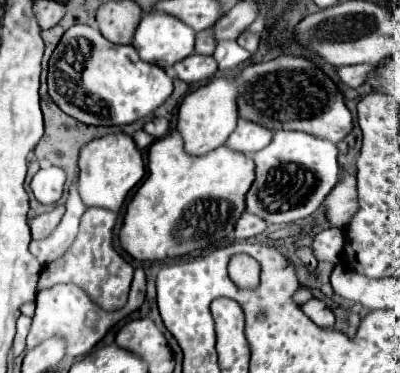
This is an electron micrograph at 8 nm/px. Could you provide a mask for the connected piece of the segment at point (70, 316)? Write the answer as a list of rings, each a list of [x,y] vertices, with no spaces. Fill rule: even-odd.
[[[141,267],[135,269],[135,277],[131,283],[131,293],[129,293],[127,305],[123,309],[117,309],[117,311],[103,311],[99,305],[95,305],[89,299],[89,295],[81,287],[71,285],[71,283],[53,285],[49,289],[43,289],[37,293],[37,309],[35,309],[33,325],[31,325],[31,331],[27,337],[27,351],[37,347],[39,343],[43,343],[45,339],[61,337],[61,339],[65,339],[67,357],[87,355],[95,347],[95,343],[99,343],[117,321],[121,321],[131,311],[141,307],[143,301],[145,301],[145,271]]]

